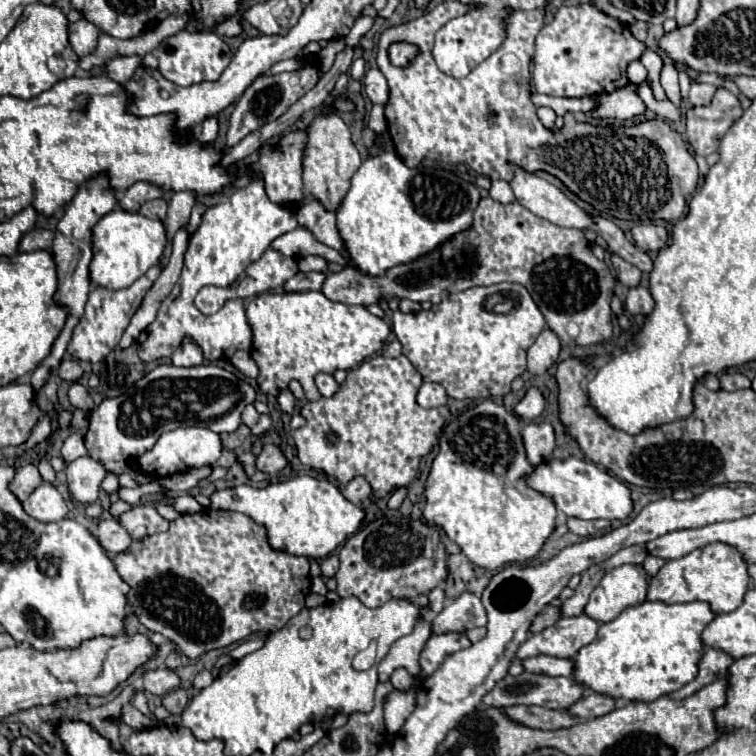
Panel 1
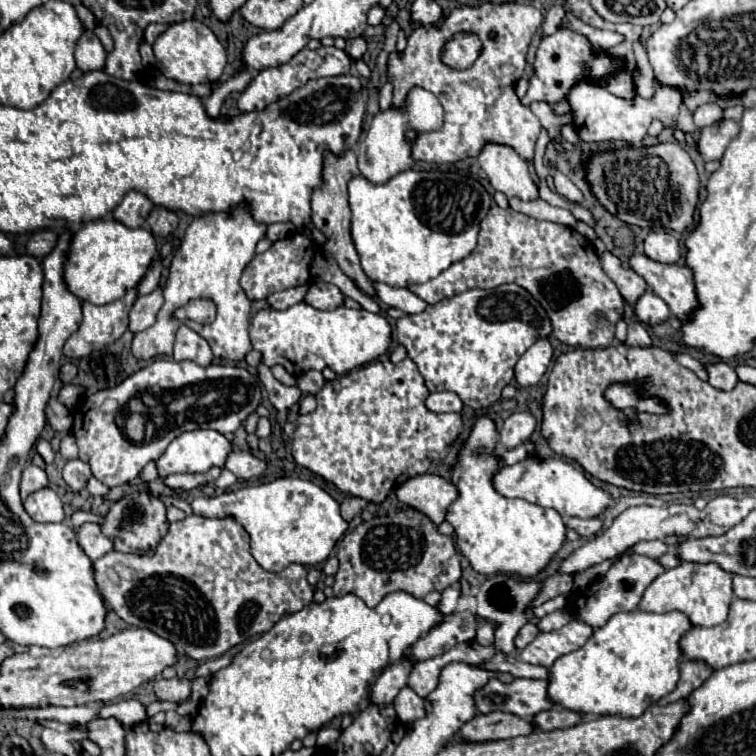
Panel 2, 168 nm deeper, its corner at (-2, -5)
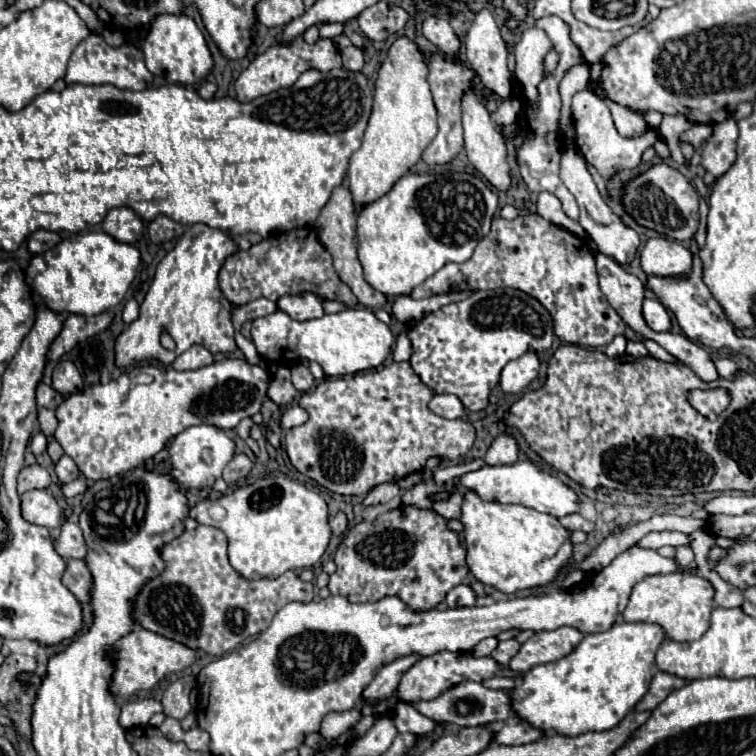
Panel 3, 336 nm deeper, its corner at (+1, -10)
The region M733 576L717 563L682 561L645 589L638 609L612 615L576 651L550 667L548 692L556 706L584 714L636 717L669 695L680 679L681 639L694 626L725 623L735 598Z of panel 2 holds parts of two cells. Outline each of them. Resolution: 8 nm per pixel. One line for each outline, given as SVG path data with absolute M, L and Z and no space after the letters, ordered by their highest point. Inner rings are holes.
M682 561L675 568L667 569L645 589L638 609L651 613L668 613L681 611L691 624L701 627L714 627L725 623L731 603L735 598L733 576L717 563L695 563Z
M642 609L612 615L603 627L595 628L591 638L576 651L559 657L550 667L548 692L556 706L584 714L619 715L636 717L651 705L669 695L680 679L679 663L682 660L681 639L691 630L689 617L681 611L651 613Z

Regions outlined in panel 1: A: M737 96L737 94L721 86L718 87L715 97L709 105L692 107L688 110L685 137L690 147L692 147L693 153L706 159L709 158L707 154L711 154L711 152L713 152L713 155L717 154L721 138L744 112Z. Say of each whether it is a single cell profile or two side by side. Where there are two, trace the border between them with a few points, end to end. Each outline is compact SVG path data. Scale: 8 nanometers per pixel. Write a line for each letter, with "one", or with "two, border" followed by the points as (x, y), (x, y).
A: one

